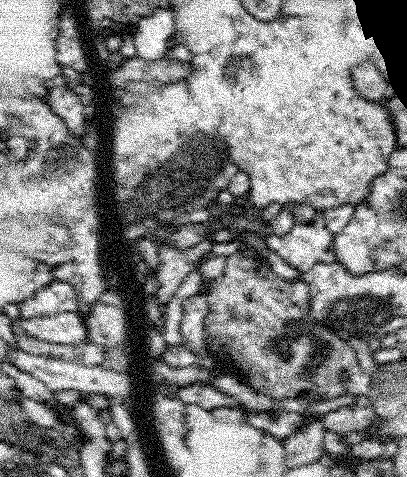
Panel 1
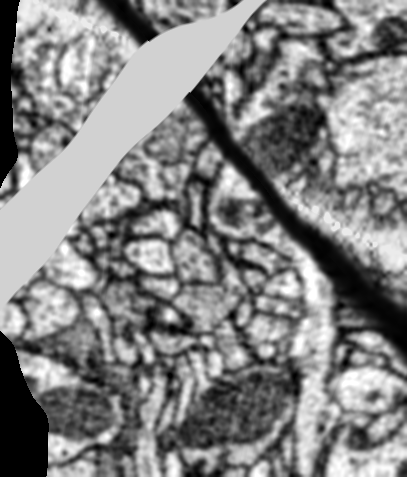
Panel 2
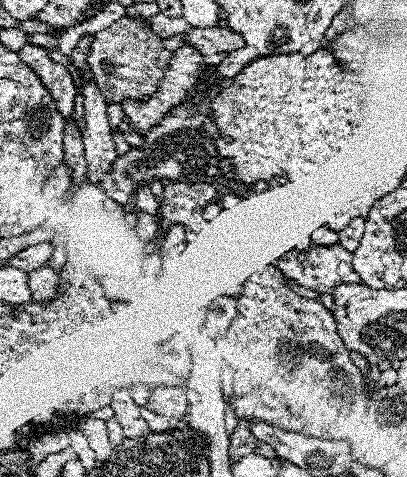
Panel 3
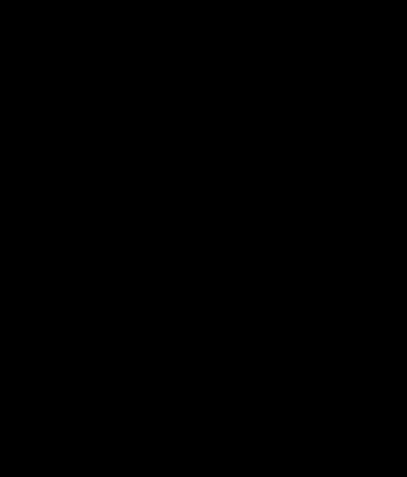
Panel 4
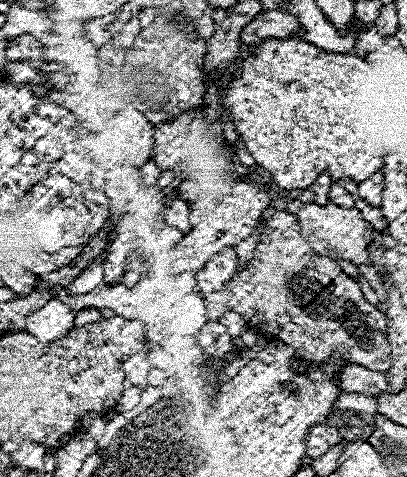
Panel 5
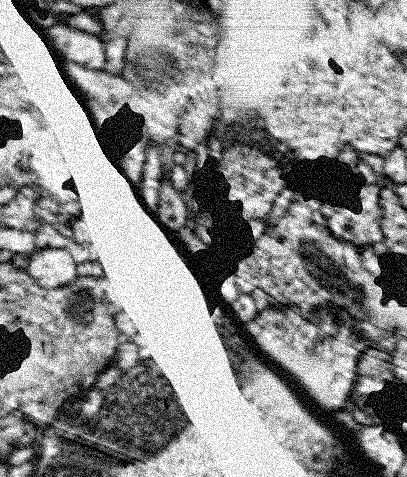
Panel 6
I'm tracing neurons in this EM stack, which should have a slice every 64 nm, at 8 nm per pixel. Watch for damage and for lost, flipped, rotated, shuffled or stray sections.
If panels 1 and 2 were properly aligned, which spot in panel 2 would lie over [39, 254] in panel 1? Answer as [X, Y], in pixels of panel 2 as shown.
[140, 176]

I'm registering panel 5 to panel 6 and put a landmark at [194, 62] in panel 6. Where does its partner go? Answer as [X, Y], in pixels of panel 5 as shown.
[186, 77]

